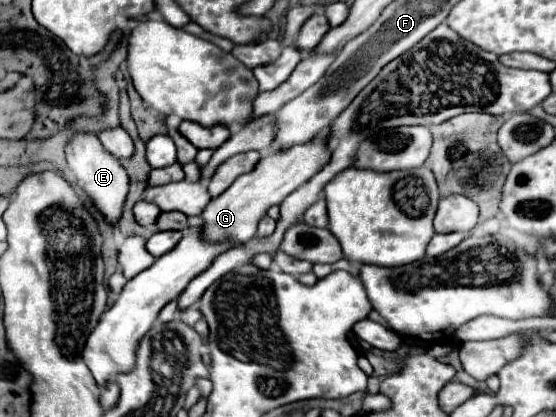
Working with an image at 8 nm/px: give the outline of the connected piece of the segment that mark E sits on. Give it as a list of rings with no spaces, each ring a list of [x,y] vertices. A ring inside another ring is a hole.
[[[78,132],[68,140],[66,160],[68,160],[68,166],[72,168],[74,176],[82,182],[84,192],[94,200],[94,204],[106,216],[106,220],[116,226],[116,222],[120,220],[120,214],[122,214],[126,194],[128,194],[128,174],[124,170],[124,166],[120,164],[120,160],[110,156],[110,152],[106,152],[106,148],[102,148],[102,142],[92,132]]]

